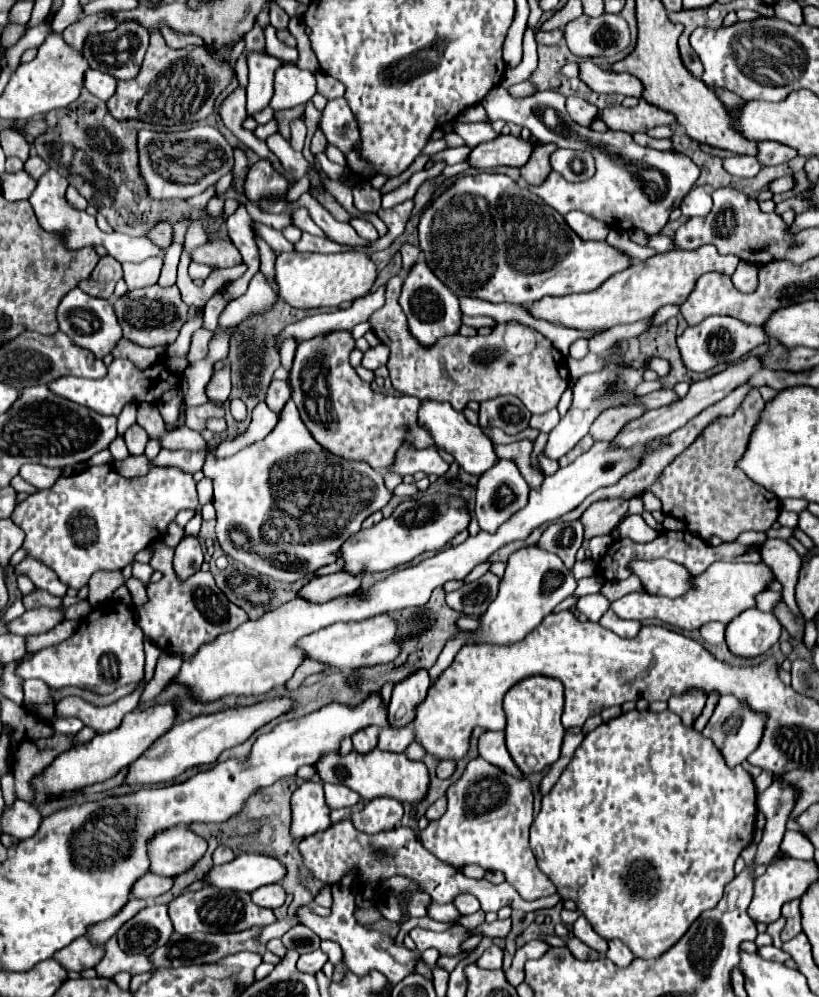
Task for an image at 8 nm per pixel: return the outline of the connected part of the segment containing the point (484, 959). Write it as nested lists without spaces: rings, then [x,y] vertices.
[[[491,946],[489,950],[485,950],[483,956],[477,960],[477,966],[487,968],[487,970],[501,968],[501,964],[503,964],[503,950],[497,946]]]

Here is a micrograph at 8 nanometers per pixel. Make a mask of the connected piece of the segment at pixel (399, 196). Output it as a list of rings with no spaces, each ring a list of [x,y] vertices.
[[[439,162],[439,164],[433,164],[433,168],[429,168],[429,170],[415,172],[407,182],[403,182],[403,184],[397,186],[395,190],[383,194],[383,202],[381,202],[381,206],[383,206],[383,208],[391,208],[391,206],[395,206],[395,204],[401,204],[401,202],[413,198],[413,196],[417,194],[419,186],[421,186],[425,180],[433,180],[435,176],[441,174],[443,166],[445,166],[445,164]]]

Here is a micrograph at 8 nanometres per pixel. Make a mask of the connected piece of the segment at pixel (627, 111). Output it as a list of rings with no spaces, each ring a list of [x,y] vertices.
[[[645,98],[639,100],[637,106],[625,108],[625,106],[609,106],[599,112],[599,118],[611,128],[611,130],[623,130],[623,132],[645,132],[655,126],[675,124],[675,116],[671,112],[665,112],[663,108],[657,108],[655,104],[645,102]]]

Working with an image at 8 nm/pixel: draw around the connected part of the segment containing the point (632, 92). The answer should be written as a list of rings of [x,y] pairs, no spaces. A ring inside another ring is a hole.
[[[583,60],[579,64],[579,78],[595,92],[603,94],[623,94],[623,96],[643,96],[643,84],[629,74],[615,74],[611,70],[601,70],[591,60]]]

